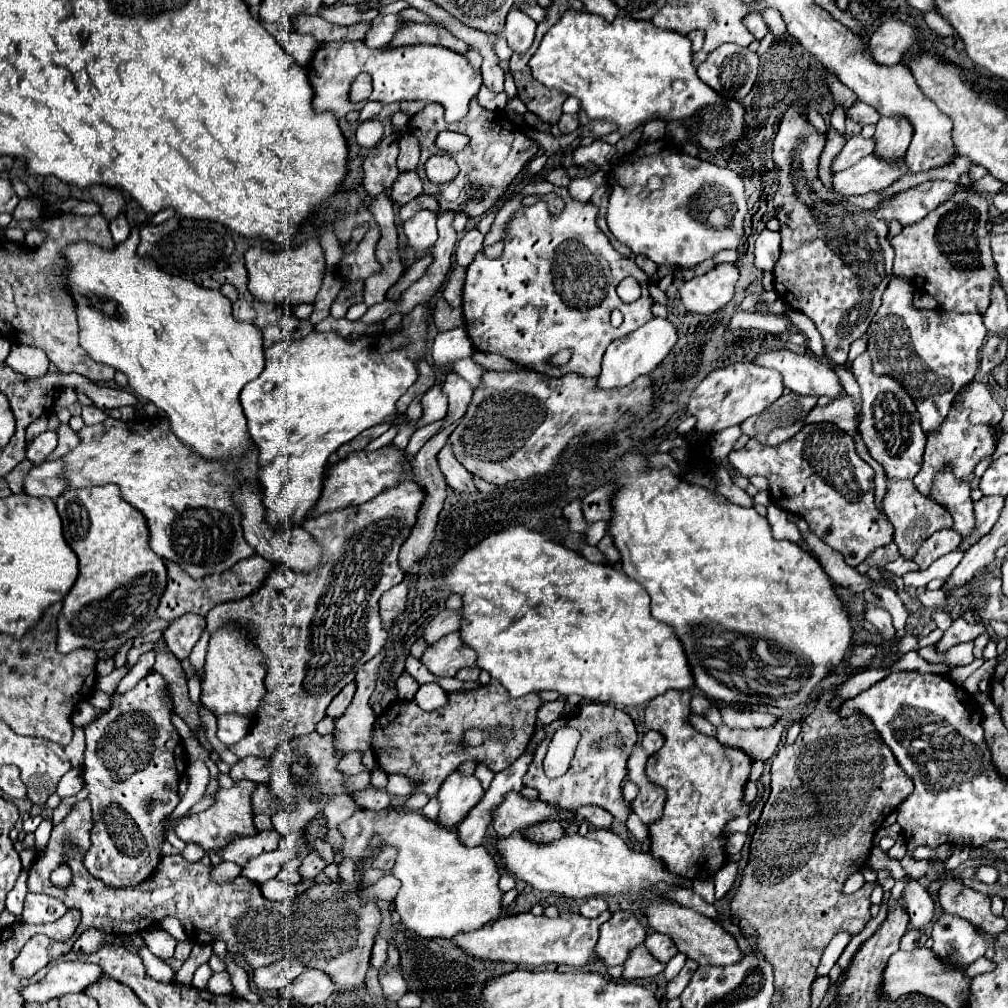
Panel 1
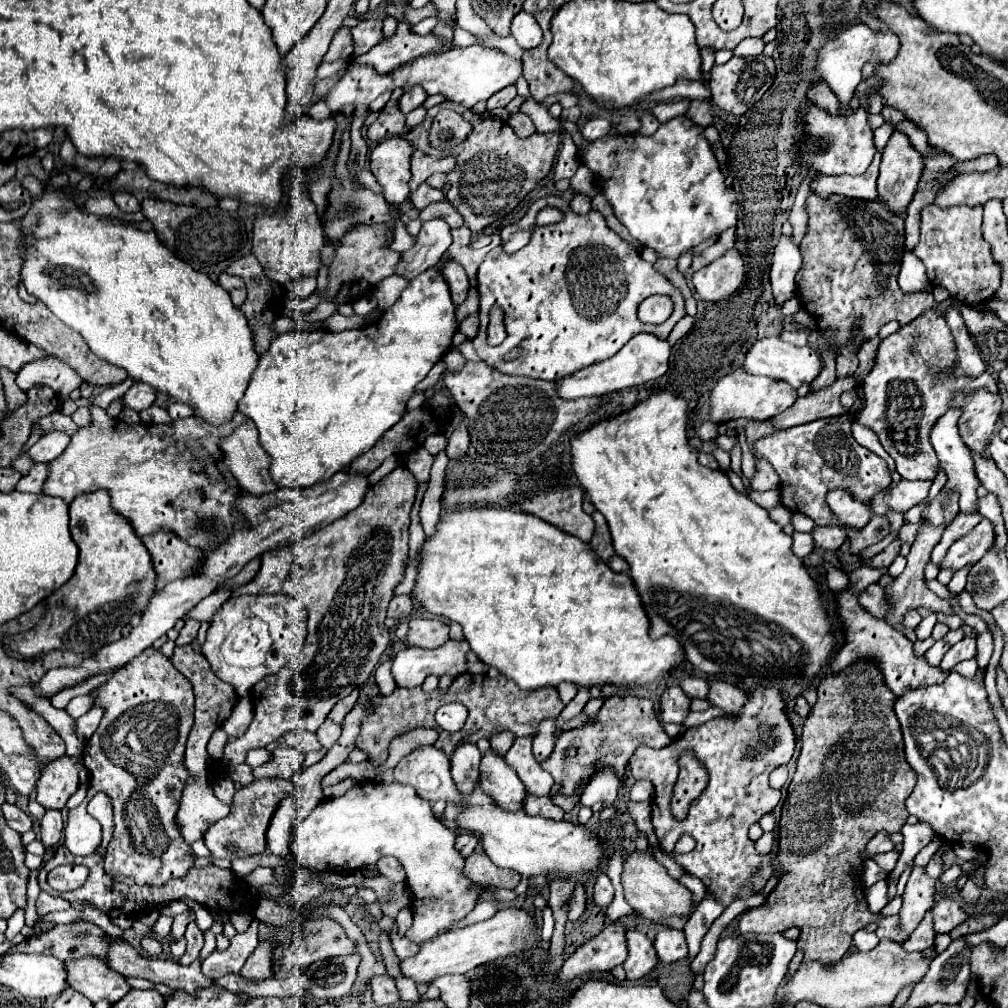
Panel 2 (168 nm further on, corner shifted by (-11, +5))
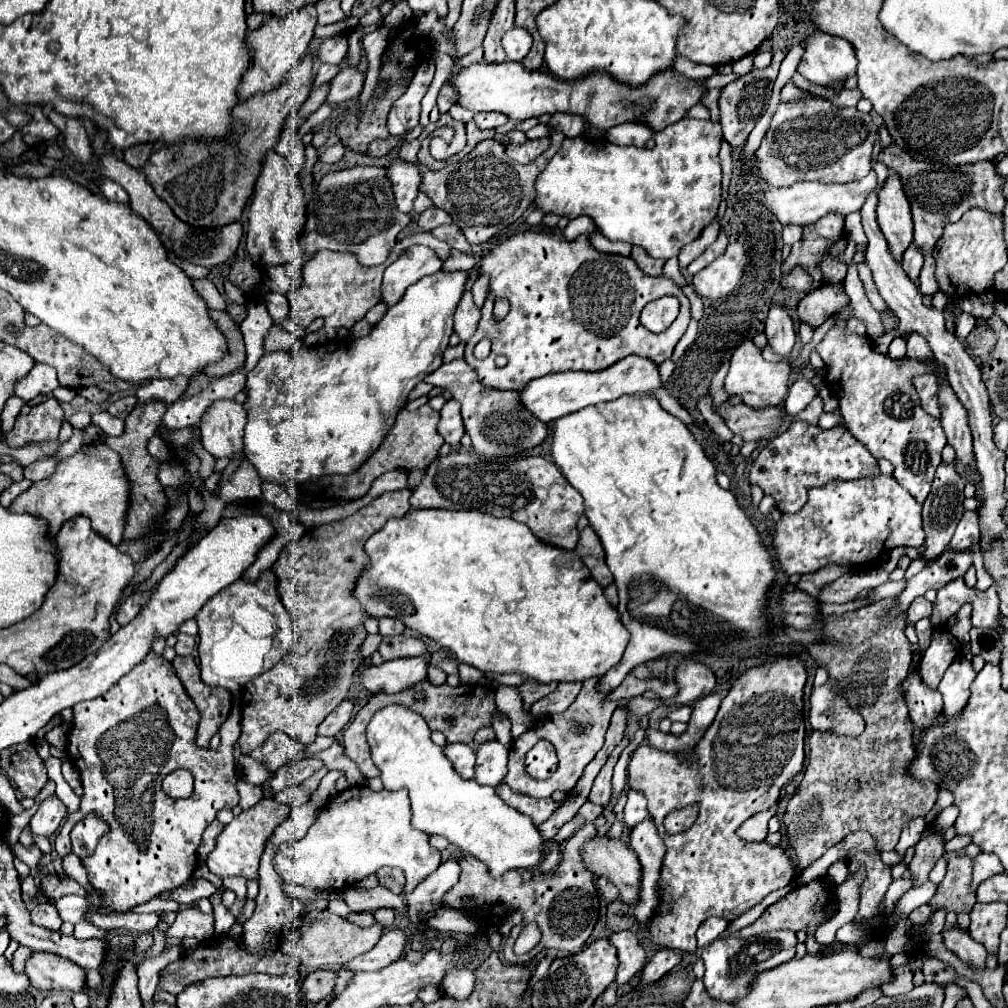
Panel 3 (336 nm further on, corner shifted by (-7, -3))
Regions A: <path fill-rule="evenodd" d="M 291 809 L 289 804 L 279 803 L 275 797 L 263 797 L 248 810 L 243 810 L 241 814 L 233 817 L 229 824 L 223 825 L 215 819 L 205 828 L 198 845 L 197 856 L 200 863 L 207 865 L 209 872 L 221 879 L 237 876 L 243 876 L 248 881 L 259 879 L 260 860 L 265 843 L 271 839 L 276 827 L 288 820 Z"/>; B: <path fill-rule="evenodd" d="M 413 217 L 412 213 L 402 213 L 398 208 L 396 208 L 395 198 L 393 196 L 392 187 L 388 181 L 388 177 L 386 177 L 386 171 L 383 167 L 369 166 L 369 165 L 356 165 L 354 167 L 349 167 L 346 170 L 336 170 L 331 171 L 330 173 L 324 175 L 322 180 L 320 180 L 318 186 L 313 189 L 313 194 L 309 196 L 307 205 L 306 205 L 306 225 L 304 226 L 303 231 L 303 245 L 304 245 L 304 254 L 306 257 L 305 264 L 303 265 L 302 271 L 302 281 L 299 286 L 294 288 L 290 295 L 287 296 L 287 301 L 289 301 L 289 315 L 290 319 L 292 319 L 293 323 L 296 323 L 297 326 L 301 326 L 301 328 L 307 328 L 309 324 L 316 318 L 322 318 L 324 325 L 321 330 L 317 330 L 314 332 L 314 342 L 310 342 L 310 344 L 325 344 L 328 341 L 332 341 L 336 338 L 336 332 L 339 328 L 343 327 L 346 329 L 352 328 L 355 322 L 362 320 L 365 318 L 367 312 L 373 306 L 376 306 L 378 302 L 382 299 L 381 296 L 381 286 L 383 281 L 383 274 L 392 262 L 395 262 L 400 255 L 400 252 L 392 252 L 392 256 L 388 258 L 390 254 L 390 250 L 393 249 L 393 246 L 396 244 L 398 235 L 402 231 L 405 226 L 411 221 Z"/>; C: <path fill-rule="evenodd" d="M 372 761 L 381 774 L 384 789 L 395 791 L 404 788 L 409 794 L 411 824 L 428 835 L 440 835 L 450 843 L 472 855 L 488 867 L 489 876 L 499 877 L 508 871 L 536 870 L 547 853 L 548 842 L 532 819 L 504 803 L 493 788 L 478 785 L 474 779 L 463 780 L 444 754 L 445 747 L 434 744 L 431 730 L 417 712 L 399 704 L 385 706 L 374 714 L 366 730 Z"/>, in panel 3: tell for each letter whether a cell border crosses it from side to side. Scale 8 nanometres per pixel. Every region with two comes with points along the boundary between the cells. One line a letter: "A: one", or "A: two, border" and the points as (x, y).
A: two, border (224, 825), (215, 838), (214, 847), (207, 854), (204, 862)
B: two, border (387, 257), (382, 263), (367, 266), (349, 250), (323, 248), (306, 258)
C: one

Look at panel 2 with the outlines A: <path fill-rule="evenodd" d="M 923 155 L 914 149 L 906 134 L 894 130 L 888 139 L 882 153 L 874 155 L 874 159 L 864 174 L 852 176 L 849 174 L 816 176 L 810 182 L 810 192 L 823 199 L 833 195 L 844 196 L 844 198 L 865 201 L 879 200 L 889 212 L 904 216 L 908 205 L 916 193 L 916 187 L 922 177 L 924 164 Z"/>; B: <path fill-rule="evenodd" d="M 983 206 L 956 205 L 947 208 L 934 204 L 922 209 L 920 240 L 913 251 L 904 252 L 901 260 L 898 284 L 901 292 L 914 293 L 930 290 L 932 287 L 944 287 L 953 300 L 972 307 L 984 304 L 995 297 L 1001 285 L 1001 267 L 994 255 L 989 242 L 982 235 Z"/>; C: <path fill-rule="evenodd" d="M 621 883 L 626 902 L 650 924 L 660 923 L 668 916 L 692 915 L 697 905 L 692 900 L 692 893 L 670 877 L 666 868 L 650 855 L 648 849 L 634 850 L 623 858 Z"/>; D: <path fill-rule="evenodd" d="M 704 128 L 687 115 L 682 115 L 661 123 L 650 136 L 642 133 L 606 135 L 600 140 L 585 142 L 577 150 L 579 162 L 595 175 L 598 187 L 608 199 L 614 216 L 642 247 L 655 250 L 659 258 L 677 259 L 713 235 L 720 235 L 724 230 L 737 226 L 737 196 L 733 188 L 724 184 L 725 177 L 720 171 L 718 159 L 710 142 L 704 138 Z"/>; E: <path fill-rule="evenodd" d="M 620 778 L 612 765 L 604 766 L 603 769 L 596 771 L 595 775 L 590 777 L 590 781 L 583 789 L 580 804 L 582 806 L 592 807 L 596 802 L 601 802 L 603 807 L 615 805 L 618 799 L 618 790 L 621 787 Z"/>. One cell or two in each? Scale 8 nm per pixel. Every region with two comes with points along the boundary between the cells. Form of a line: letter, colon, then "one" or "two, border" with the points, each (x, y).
A: two, border (880, 154), (878, 174), (876, 176), (878, 198)
B: two, border (913, 251), (925, 267), (930, 286)
C: one
D: one
E: one

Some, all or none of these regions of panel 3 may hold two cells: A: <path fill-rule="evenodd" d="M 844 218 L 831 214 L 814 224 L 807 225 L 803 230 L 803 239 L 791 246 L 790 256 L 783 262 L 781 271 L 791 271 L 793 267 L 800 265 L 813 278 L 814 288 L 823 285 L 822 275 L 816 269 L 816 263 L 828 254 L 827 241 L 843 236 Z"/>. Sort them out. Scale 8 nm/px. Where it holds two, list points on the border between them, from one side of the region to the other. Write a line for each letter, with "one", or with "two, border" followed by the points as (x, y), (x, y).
A: one

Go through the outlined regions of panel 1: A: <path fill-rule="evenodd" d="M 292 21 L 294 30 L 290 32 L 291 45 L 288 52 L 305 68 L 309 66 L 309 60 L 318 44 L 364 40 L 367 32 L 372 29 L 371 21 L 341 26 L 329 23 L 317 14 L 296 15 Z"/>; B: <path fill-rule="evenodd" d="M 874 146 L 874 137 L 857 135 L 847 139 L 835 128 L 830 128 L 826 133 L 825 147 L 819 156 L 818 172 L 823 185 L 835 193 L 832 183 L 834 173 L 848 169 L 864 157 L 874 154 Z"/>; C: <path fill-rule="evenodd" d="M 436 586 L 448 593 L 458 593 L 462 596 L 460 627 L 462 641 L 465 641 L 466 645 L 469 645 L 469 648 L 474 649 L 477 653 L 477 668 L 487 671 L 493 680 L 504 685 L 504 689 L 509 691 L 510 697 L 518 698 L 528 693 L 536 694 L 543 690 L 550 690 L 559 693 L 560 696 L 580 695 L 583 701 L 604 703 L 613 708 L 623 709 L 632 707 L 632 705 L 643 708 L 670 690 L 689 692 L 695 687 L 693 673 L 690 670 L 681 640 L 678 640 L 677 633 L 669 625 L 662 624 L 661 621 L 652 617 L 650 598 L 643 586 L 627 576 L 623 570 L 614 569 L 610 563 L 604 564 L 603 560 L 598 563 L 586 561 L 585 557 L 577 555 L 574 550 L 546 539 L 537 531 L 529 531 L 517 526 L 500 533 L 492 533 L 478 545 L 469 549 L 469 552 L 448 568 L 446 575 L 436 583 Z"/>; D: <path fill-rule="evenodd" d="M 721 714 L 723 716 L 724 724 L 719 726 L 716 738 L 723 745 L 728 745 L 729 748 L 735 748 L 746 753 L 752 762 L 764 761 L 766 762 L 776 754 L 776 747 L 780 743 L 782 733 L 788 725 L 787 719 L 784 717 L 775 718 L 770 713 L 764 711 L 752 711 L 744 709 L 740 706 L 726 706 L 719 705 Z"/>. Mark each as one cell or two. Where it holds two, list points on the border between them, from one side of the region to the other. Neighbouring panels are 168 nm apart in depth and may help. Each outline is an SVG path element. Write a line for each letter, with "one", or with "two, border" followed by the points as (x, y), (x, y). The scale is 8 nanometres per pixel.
A: two, border (294, 30), (309, 33), (317, 44)
B: two, border (846, 138), (843, 146), (832, 161), (831, 168), (834, 172)
C: one
D: two, border (778, 718), (771, 726), (755, 729), (731, 728), (724, 724)

